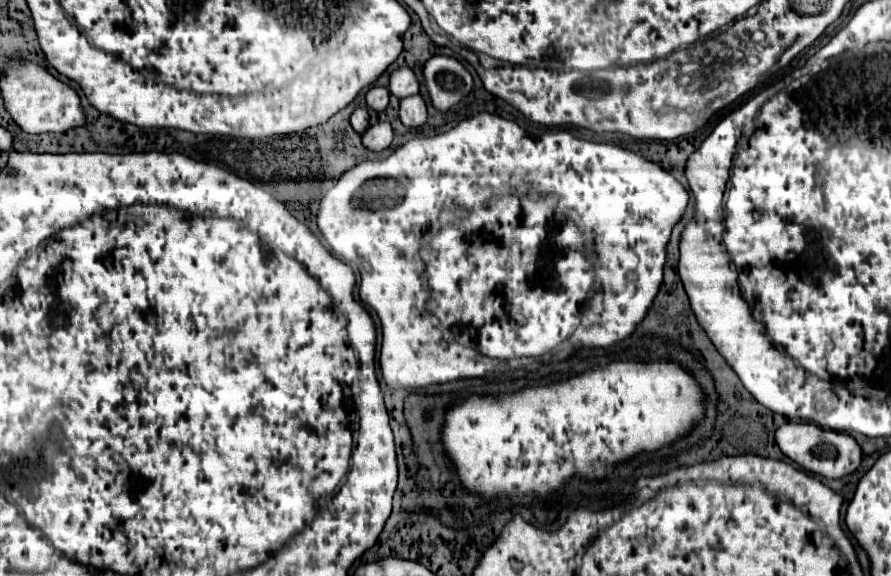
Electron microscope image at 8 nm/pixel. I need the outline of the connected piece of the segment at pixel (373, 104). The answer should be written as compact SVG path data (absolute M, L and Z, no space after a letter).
M373 86L367 92L365 100L367 100L367 106L369 108L373 108L375 112L383 112L387 108L387 104L389 104L389 90L387 88L381 88L381 86Z

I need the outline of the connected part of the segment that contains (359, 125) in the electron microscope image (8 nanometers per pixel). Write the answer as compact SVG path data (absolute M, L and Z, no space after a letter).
M357 108L351 114L351 126L353 126L353 130L357 134L363 134L369 128L369 112L365 108Z

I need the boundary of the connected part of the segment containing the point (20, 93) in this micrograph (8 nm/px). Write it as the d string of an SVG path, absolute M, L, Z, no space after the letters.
M9 60L7 74L1 78L1 92L7 112L29 134L41 132L65 132L73 126L85 124L85 112L79 104L79 96L73 88L59 82L53 74L35 62Z

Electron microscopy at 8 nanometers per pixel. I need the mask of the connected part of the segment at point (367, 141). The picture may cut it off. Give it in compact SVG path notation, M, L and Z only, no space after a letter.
M381 122L381 124L375 124L371 126L363 136L363 146L369 148L371 152L375 154L381 154L385 152L389 146L391 146L391 140L393 140L393 130L389 126L389 122Z

